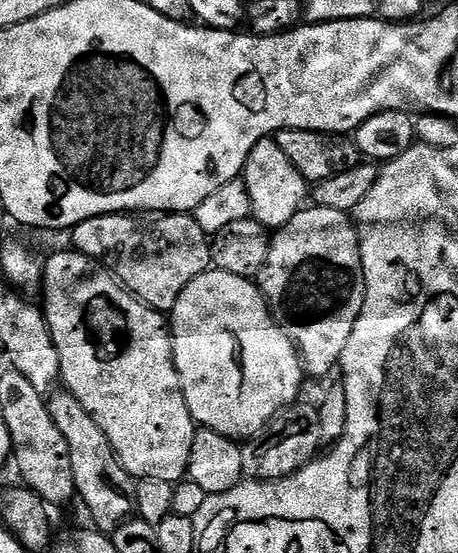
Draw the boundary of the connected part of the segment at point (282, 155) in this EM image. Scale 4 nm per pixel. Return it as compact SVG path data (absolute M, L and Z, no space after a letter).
M275 137L262 139L250 152L242 181L246 184L246 192L250 192L252 217L272 232L279 230L298 211L305 209L310 198L310 183L302 177L298 168L294 168L294 164L290 164L286 152L278 148Z

